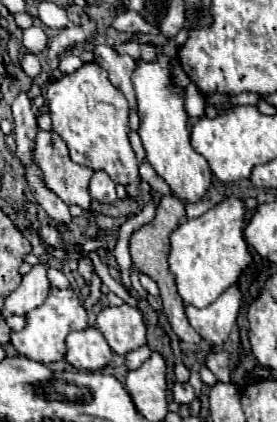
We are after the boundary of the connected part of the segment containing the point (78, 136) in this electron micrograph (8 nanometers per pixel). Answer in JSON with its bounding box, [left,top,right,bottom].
[46,63,138,183]

